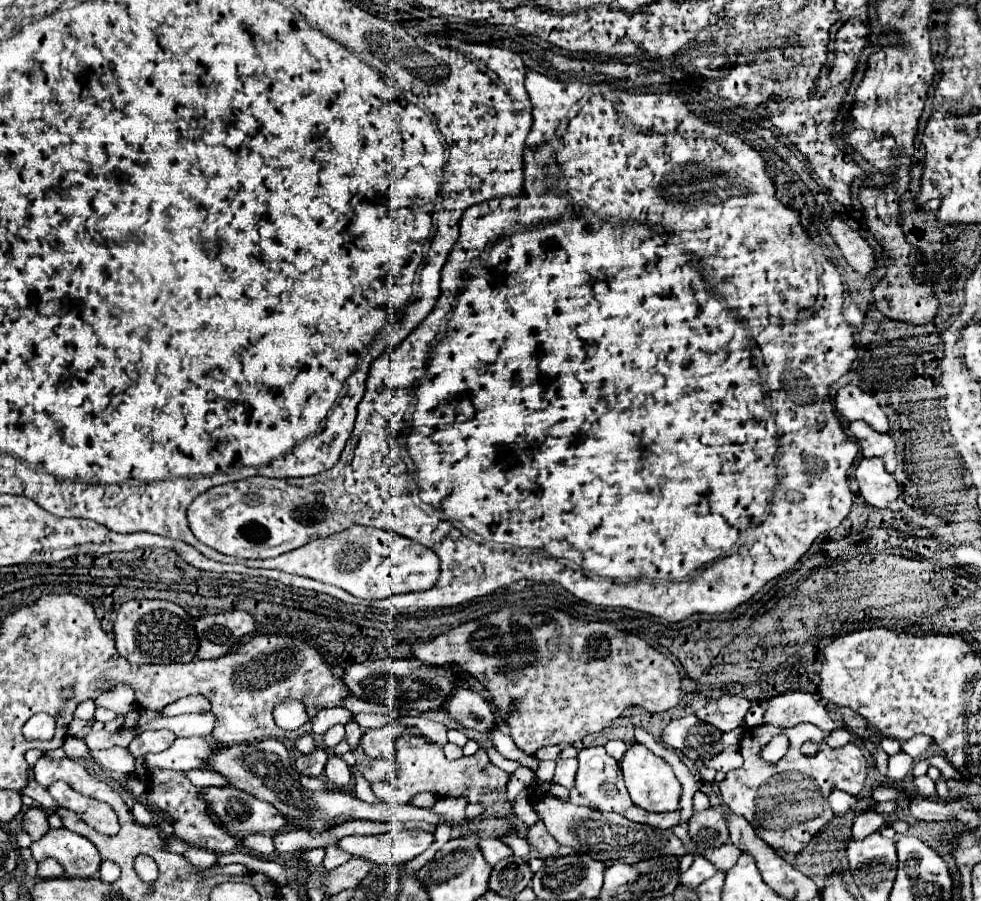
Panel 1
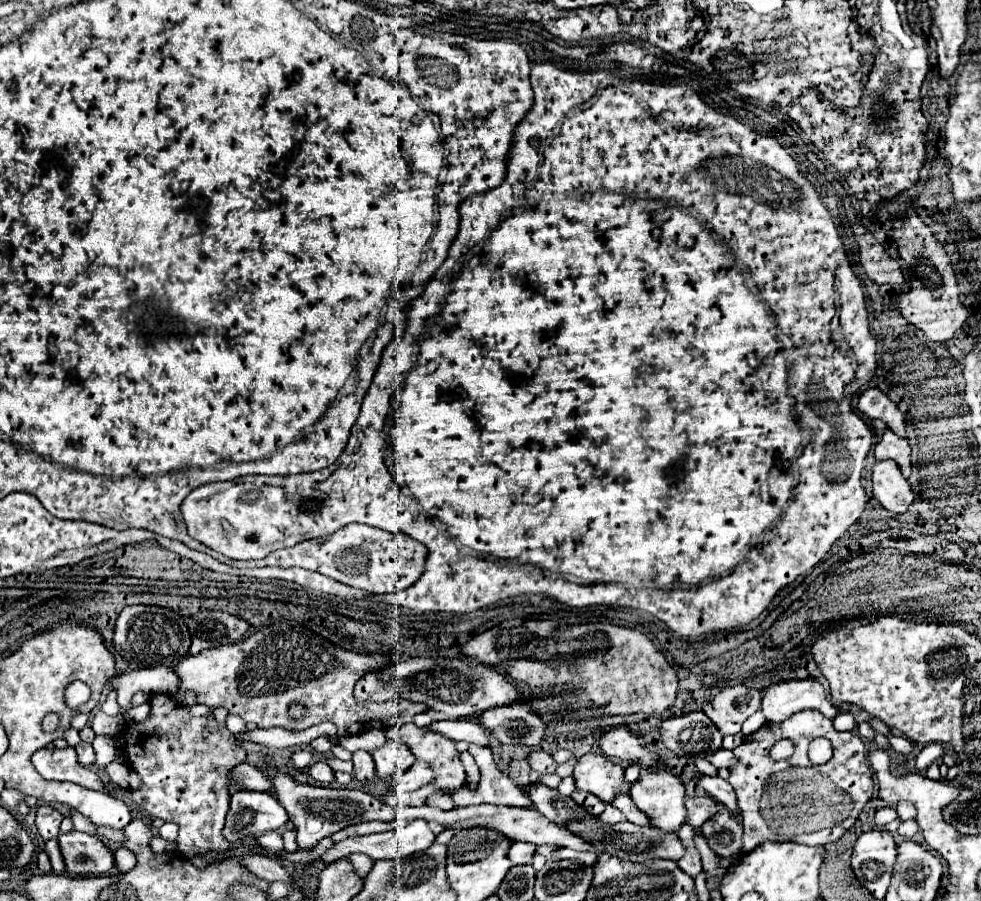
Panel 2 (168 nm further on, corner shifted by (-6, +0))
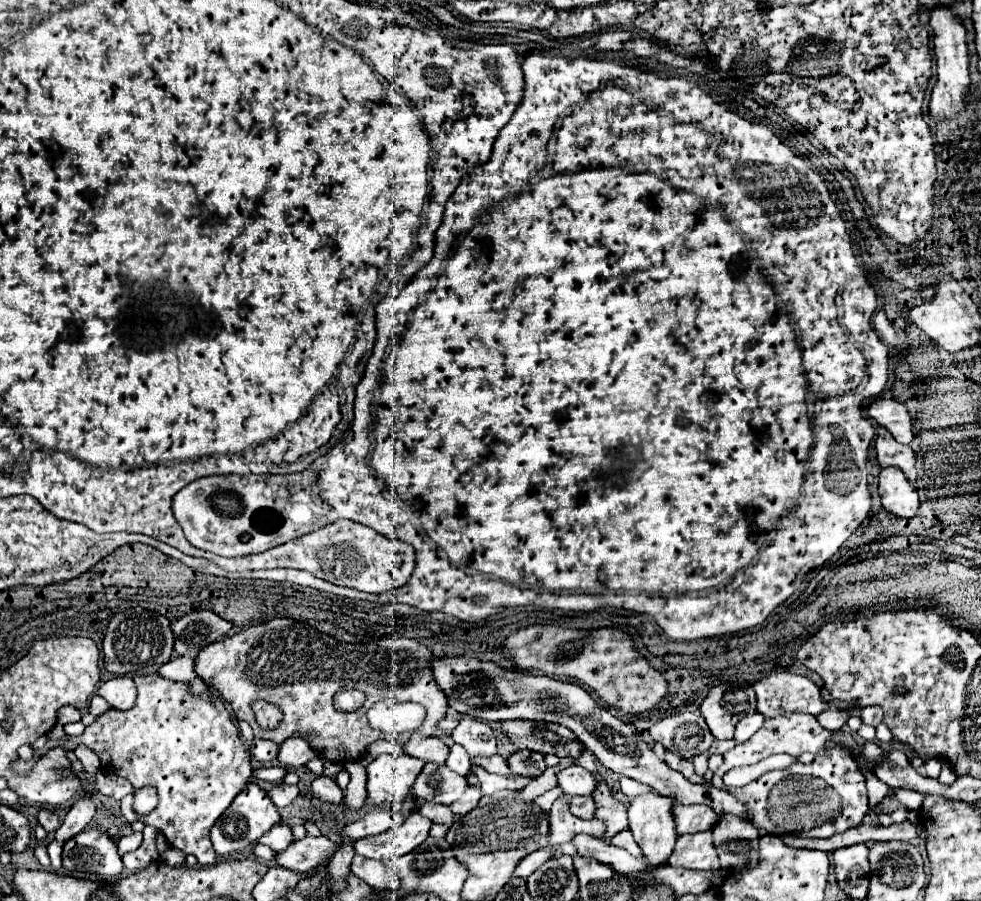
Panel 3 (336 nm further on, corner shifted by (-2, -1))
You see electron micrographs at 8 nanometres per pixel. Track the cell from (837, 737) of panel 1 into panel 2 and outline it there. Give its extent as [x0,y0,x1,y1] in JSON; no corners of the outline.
[834,712,856,730]

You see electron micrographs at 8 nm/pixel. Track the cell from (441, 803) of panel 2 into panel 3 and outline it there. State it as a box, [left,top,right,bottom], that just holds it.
[418,803,454,825]

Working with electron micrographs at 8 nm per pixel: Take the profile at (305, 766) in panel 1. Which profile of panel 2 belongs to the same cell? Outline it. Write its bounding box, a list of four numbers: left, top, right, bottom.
[308,762,334,784]

